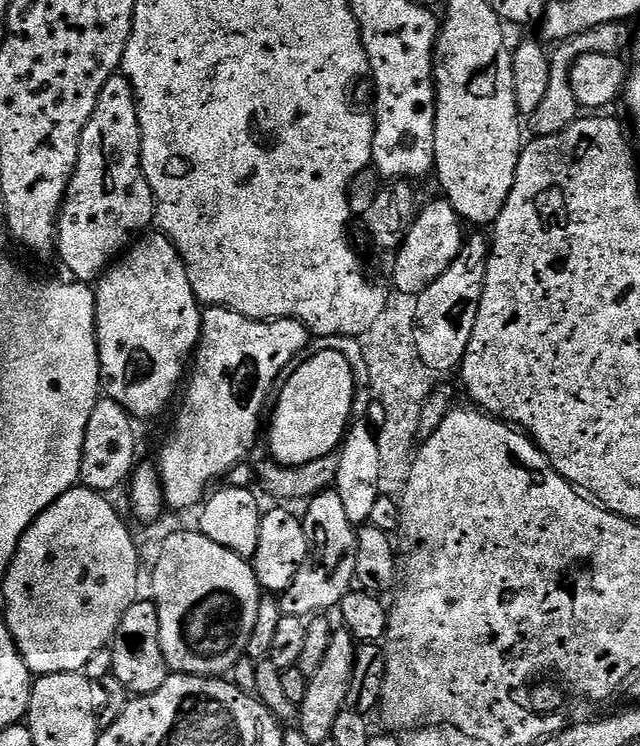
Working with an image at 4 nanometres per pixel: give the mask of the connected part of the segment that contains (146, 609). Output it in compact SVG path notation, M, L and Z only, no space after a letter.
M151 598L137 599L136 603L130 606L130 610L126 610L116 635L112 638L111 652L112 672L116 675L117 682L126 691L132 692L128 694L133 697L154 694L154 690L158 690L158 686L162 686L162 682L166 682L170 669L162 654L160 623L155 600Z

